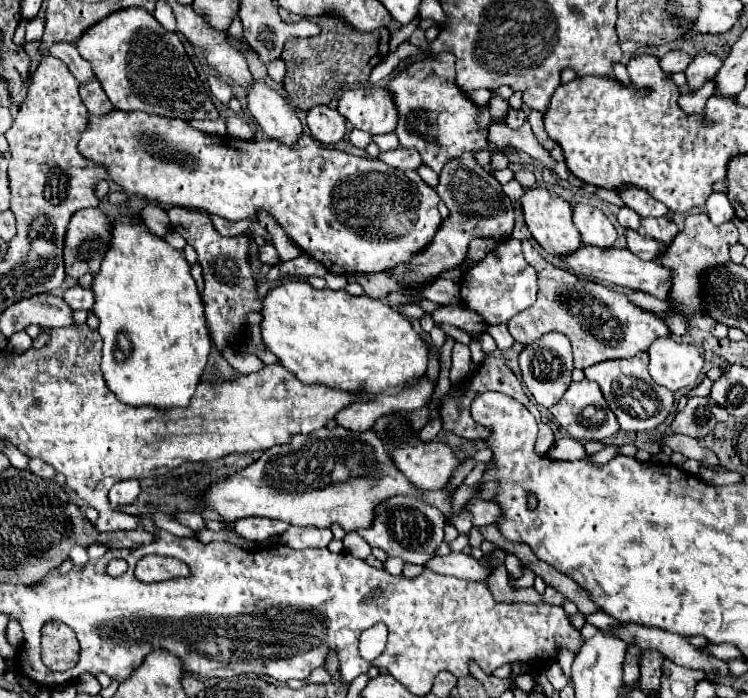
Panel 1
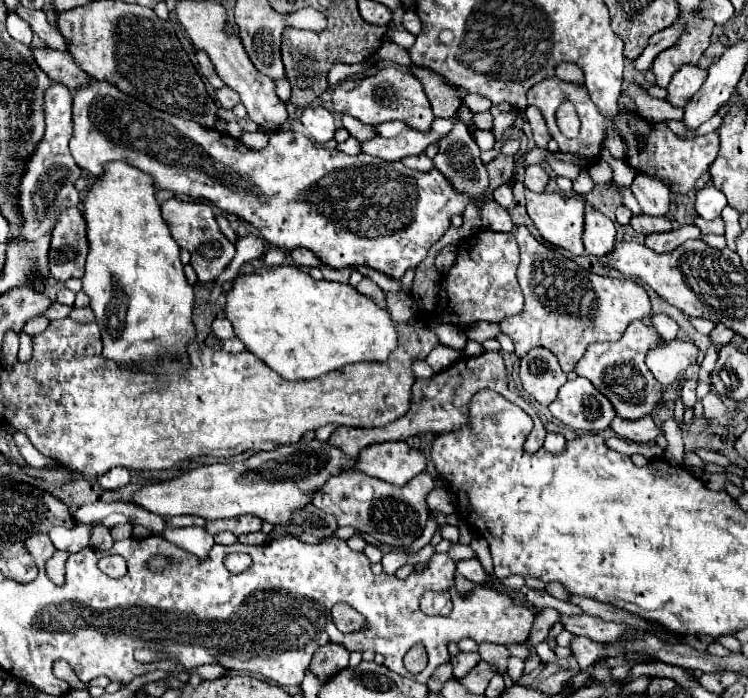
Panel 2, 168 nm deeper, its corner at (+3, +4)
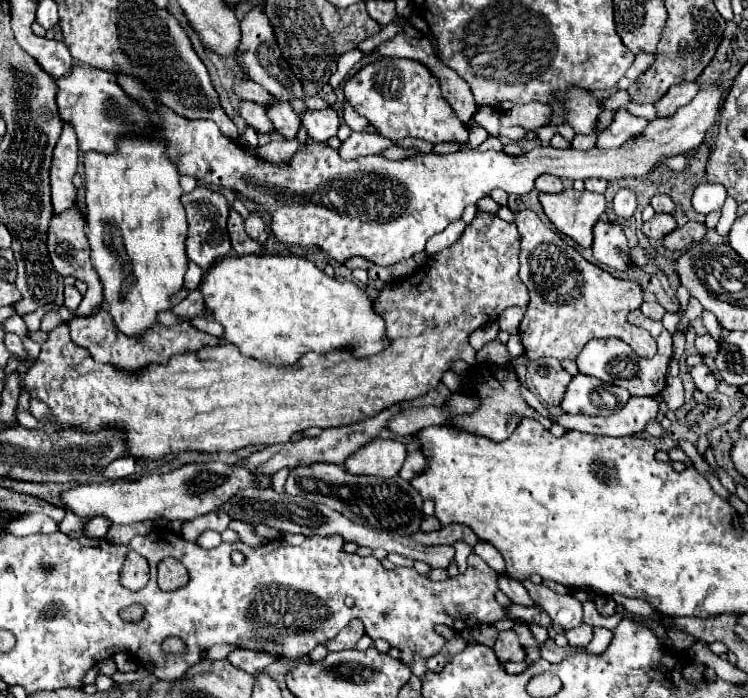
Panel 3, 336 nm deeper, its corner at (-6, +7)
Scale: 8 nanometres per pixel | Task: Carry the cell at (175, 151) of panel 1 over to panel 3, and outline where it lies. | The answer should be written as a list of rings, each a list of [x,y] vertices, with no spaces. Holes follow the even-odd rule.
[[[74,64],[72,72],[64,78],[56,80],[58,84],[58,110],[62,120],[70,122],[78,136],[80,150],[86,152],[102,152],[110,154],[116,152],[120,138],[154,138],[162,140],[166,144],[166,156],[170,156],[180,174],[192,176],[202,184],[222,186],[228,188],[240,198],[250,200],[258,204],[270,218],[272,218],[272,232],[282,244],[296,244],[296,246],[318,246],[322,248],[330,258],[334,258],[338,264],[344,264],[352,256],[364,256],[372,260],[378,266],[394,266],[400,260],[408,260],[418,252],[424,252],[424,246],[430,236],[442,232],[448,224],[458,220],[466,206],[476,206],[478,200],[486,198],[494,188],[502,188],[508,194],[528,194],[534,188],[534,180],[540,174],[552,174],[558,178],[568,180],[586,180],[586,178],[604,178],[604,180],[622,180],[622,178],[638,178],[648,174],[660,160],[676,154],[684,154],[692,150],[694,146],[700,146],[704,142],[704,132],[710,128],[720,112],[720,106],[724,98],[728,96],[728,90],[722,84],[716,84],[712,88],[704,88],[696,94],[696,98],[682,106],[674,116],[670,118],[656,118],[648,124],[648,128],[640,134],[634,148],[620,146],[614,150],[600,150],[592,148],[588,152],[580,150],[558,150],[552,146],[538,146],[530,152],[524,152],[520,156],[510,156],[504,152],[480,152],[480,150],[458,150],[454,154],[418,154],[414,158],[394,162],[384,156],[364,156],[356,158],[352,162],[344,162],[340,158],[338,150],[330,148],[326,142],[308,142],[306,146],[298,148],[298,152],[286,162],[286,164],[272,164],[262,160],[260,156],[248,152],[244,146],[240,146],[236,140],[220,134],[220,128],[214,122],[208,120],[186,120],[172,112],[170,108],[154,102],[156,108],[146,108],[144,104],[136,102],[130,94],[124,92],[124,88],[118,84],[116,74],[98,70],[84,64]]]

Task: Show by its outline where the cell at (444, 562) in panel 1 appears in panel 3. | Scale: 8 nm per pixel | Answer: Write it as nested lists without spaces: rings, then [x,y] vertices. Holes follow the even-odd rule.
[[[506,574],[498,576],[498,588],[514,602],[514,604],[524,604],[524,606],[536,606],[534,600],[528,596],[528,590],[524,590],[524,586],[518,580],[508,578]]]

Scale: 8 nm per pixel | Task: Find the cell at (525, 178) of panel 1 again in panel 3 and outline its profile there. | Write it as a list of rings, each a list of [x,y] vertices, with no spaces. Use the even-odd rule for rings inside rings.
[[[544,174],[544,176],[536,178],[536,188],[540,192],[562,192],[564,190],[562,180],[556,178],[556,176],[550,176],[550,174]]]

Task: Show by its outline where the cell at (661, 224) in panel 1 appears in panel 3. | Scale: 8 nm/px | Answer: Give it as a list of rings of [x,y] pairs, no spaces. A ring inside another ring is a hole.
[[[654,214],[652,220],[644,222],[642,224],[642,232],[648,236],[648,238],[662,238],[666,234],[670,234],[674,228],[676,228],[676,220],[672,214]]]

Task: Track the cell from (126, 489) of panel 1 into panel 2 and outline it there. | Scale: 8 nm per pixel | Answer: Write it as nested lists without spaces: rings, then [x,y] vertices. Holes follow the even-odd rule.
[[[123,467],[109,469],[105,475],[99,477],[99,485],[103,489],[117,489],[117,487],[123,487],[127,483],[129,483],[129,471]]]

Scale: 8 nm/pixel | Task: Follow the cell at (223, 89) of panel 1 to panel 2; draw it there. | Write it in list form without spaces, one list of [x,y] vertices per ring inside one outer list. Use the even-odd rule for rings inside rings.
[[[229,87],[217,89],[217,101],[221,103],[223,109],[233,109],[235,105],[241,103],[241,101],[239,101],[239,95],[237,95],[233,89],[229,89]]]

